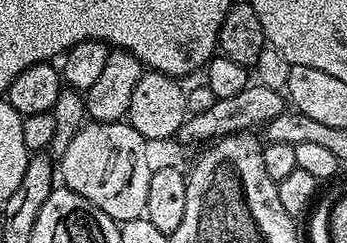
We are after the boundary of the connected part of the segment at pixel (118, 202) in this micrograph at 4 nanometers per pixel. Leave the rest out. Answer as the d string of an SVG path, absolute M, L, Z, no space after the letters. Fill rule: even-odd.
M121 120L117 122L95 122L87 121L81 129L78 129L72 142L68 144L68 150L60 159L60 178L69 190L84 196L96 208L103 210L109 218L121 224L128 220L136 220L146 213L148 204L148 180L152 163L146 155L148 143L136 128L130 126L129 121Z

